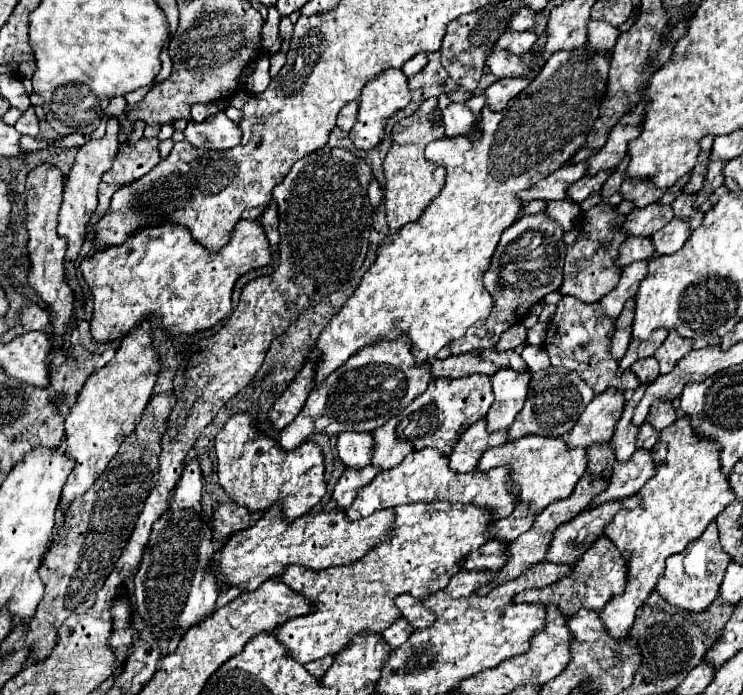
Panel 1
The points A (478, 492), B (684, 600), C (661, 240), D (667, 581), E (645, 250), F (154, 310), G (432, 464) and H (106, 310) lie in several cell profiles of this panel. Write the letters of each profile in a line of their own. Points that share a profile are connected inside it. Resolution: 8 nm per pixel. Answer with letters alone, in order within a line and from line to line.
A G
B D
C
E
F H

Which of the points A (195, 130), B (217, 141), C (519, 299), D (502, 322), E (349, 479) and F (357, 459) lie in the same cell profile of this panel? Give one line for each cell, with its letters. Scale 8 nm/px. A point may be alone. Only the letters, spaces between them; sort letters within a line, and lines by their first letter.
A B
C D
E
F

